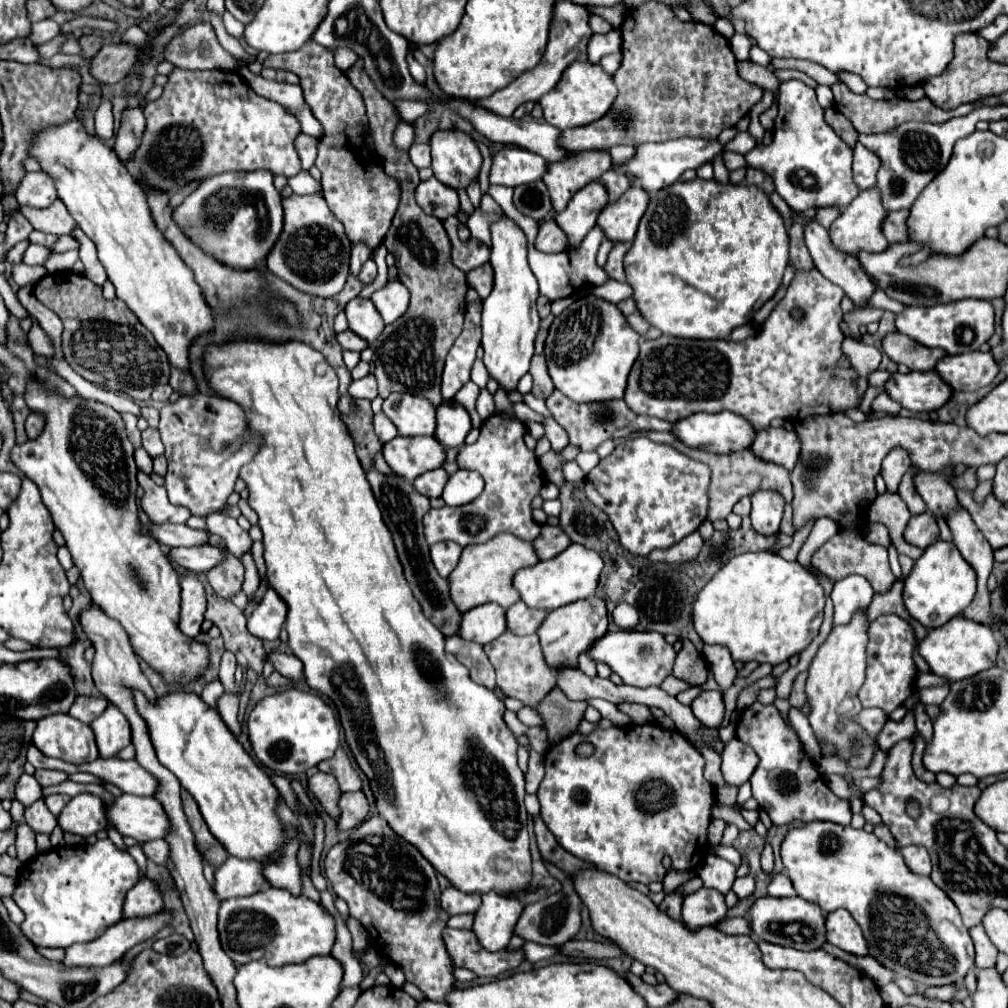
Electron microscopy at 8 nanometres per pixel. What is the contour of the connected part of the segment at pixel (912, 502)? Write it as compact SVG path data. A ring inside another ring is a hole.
M911 466L911 470L907 470L907 474L903 476L897 492L899 492L899 496L903 498L903 502L907 504L907 508L909 508L911 514L923 514L923 512L927 510L927 506L923 504L921 496L917 494L917 490L915 490L915 486L913 486L913 474L915 474L915 472L917 472L915 466Z

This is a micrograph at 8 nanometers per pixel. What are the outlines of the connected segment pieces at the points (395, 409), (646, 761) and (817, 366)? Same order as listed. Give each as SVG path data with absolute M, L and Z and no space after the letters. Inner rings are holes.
M389 394L383 402L383 412L397 426L399 436L431 436L435 410L427 398L413 394Z
M657 722L653 724L645 724L645 726L611 726L611 728L595 728L589 734L571 734L567 738L563 738L561 742L549 746L549 750L545 752L545 778L537 790L537 798L541 802L541 818L545 820L547 828L553 832L553 836L557 838L557 842L571 852L573 856L587 860L587 864L595 864L599 870L609 872L625 882L641 882L641 884L651 884L655 880L663 880L665 874L669 870L673 872L685 872L685 870L695 870L699 868L699 864L705 860L705 856L709 854L709 840L707 840L707 828L711 824L711 808L715 804L715 788L703 778L703 766L705 760L703 756L677 732L677 730L665 730L663 726L659 726ZM581 742L589 742L593 744L595 752L587 758L579 756L575 750Z
M813 268L811 272L797 272L787 288L787 296L779 302L779 306L771 312L763 328L743 340L679 340L673 336L659 336L655 340L645 340L641 344L639 360L635 360L625 392L625 402L635 414L655 416L661 420L677 422L697 412L721 412L731 410L747 418L753 428L759 432L769 426L773 418L785 420L803 420L807 416L823 416L831 412L845 412L849 408L859 408L859 392L857 378L859 374L849 366L841 368L839 358L843 332L839 322L843 320L843 312L839 302L843 298L843 290L829 282L825 276ZM799 306L805 310L805 318L795 322L791 318L791 310Z

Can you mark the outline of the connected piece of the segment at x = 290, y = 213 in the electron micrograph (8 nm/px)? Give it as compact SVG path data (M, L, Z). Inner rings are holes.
M289 196L283 200L285 220L275 248L267 254L267 268L289 282L301 292L311 292L311 296L335 296L343 290L349 276L349 256L351 240L347 240L345 228L335 216L331 216L323 196Z

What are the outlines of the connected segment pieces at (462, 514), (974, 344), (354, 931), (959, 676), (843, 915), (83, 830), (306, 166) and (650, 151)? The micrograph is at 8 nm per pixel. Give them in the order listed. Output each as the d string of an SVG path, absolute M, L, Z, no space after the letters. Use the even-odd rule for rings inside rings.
M493 414L483 422L479 440L473 446L461 446L457 456L459 468L479 471L485 482L485 490L467 506L431 508L423 522L429 546L443 540L457 542L459 546L481 544L499 532L515 534L527 542L533 542L539 536L541 526L531 518L531 500L539 494L545 478L537 456L525 446L523 434L525 428L519 420L503 420L501 416Z
M959 300L935 306L911 306L897 314L895 326L929 348L943 348L947 354L963 354L979 350L995 332L995 310L989 300Z
M351 916L347 918L347 928L353 936L353 950L363 950L369 944L369 934L365 932L365 928Z
M955 616L947 624L933 628L919 644L919 654L925 658L929 670L949 682L971 678L991 666L995 666L997 658L997 640L993 632L979 622Z
M843 908L827 914L827 942L855 956L869 954L867 940L863 938L859 924L855 924L853 916Z
M53 794L45 798L45 804L51 810L51 814L57 816L63 810L57 816L57 824L63 832L71 832L87 838L107 826L105 804L101 798L93 794L79 794L71 802L69 800L71 796L67 794Z
M299 134L295 140L295 148L299 152L299 158L303 170L309 170L317 158L317 138L311 138L307 134Z
M679 138L671 142L661 144L641 144L637 146L635 158L629 160L629 164L623 164L617 168L617 172L631 172L637 176L637 184L645 188L647 192L657 192L673 182L685 172L685 170L697 170L699 166L713 162L715 156L723 152L723 144L717 140L695 140L695 138Z

